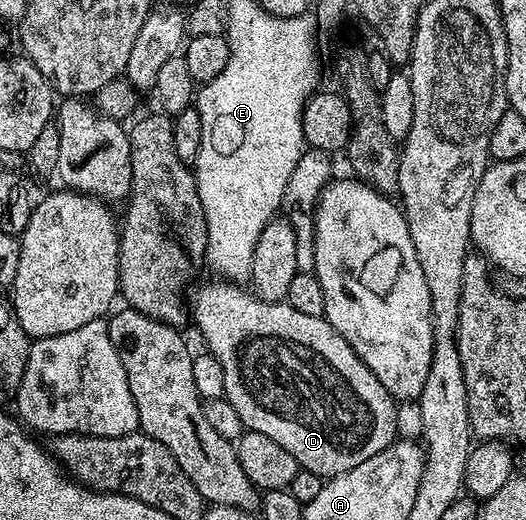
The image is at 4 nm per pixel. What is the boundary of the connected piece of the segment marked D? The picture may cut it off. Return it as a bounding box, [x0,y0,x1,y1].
[191,281,397,477]

